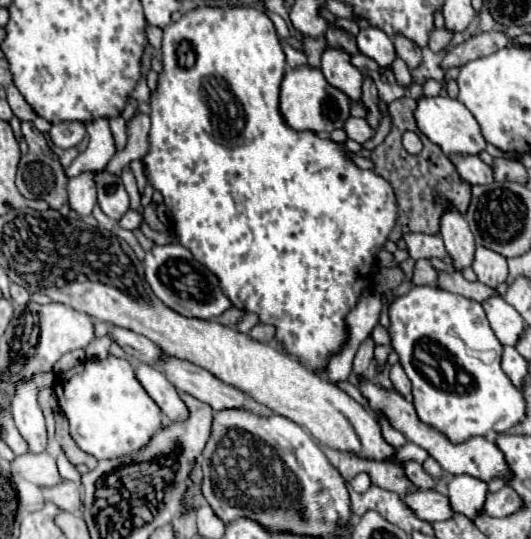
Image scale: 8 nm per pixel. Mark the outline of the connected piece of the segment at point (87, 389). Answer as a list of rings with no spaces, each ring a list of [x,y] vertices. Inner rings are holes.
[[[110,355],[100,361],[84,361],[80,367],[68,373],[66,381],[60,381],[60,389],[56,389],[56,395],[60,399],[58,405],[70,423],[72,439],[78,443],[82,451],[94,455],[96,459],[112,459],[138,451],[162,427],[160,407],[150,399],[150,395],[142,389],[142,385],[138,385],[138,379],[134,377],[134,367],[126,359]]]

